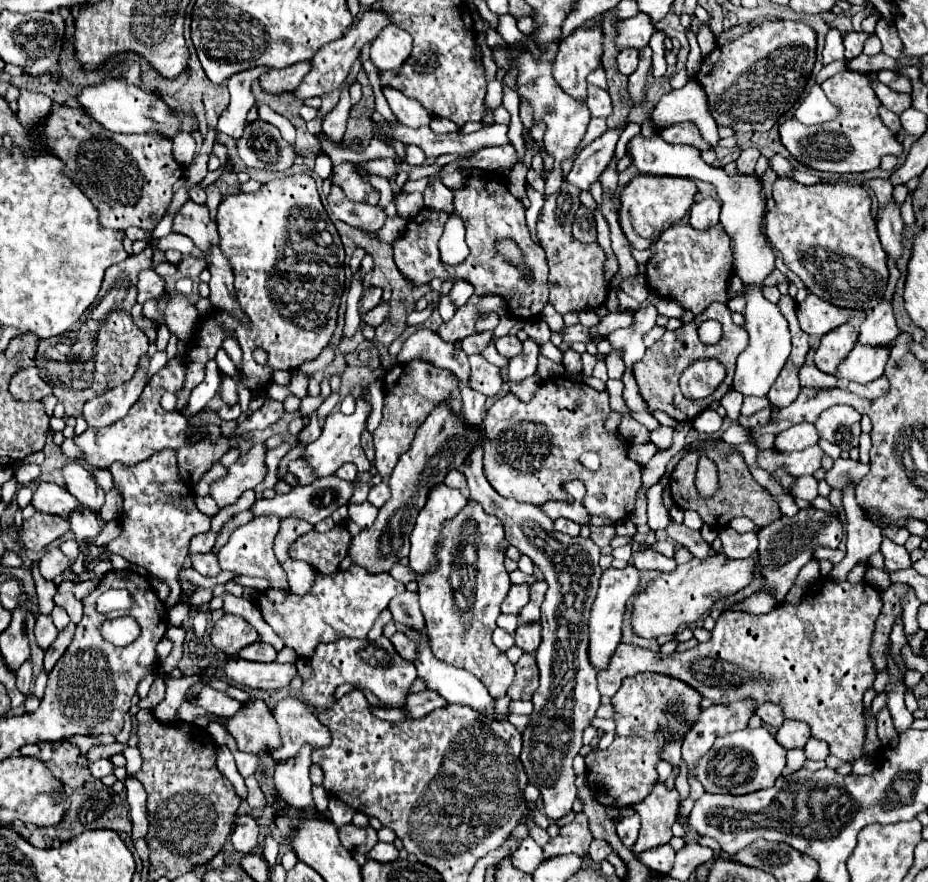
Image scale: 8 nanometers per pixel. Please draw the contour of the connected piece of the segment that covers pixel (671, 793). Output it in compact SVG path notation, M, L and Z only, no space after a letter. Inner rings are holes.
M657 781L653 791L639 803L633 805L635 813L641 817L639 839L633 845L633 853L643 853L647 849L669 843L673 837L671 827L677 821L681 797L677 789L669 789L663 781Z

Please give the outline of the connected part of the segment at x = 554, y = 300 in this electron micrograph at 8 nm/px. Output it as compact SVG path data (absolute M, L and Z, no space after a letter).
M567 181L561 183L561 189L545 199L545 205L539 213L537 221L537 237L547 253L549 263L549 303L557 309L557 313L565 315L571 311L591 311L599 307L605 299L605 281L603 281L603 263L605 253L597 243L581 245L571 235L571 223L575 217L575 209L579 209L581 189Z

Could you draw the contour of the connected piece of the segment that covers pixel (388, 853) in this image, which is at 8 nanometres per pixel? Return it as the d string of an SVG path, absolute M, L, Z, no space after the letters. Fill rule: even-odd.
M377 843L371 851L369 851L369 855L367 855L369 859L373 859L373 861L379 861L379 863L389 863L389 861L395 861L397 859L397 849L395 849L395 845L389 845L389 843Z

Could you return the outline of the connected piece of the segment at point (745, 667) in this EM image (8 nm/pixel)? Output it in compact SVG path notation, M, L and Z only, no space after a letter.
M819 577L819 581L815 585L811 585L813 591L805 591L803 599L799 605L787 605L787 603L781 603L777 605L775 609L771 609L769 613L763 613L763 615L749 615L745 611L725 611L717 617L717 623L711 631L711 639L707 643L699 643L695 645L693 649L685 651L685 653L671 653L671 655L661 655L661 653L655 653L655 651L649 651L649 649L641 649L641 647L633 647L633 645L619 645L617 647L617 653L613 657L613 663L609 663L609 669L605 669L605 673L599 673L599 691L601 695L605 697L613 697L621 685L621 681L625 677L631 677L631 675L637 675L637 673L645 673L645 671L651 671L651 673L661 673L661 675L669 675L669 677L675 677L679 681L685 681L687 685L691 685L695 691L701 693L701 697L709 697L713 703L723 703L723 705L729 705L729 703L735 703L735 701L743 701L743 699L753 699L759 705L763 703L775 703L783 709L783 717L785 719L795 719L795 721L805 721L811 729L811 737L815 739L821 739L829 745L831 749L831 755L839 757L841 761L853 761L853 759L859 759L863 757L863 739L865 739L865 719L863 719L863 695L867 689L871 689L873 681L875 681L875 671L873 671L873 663L871 663L871 657L869 657L869 645L871 645L871 635L873 635L873 625L875 625L875 619L877 615L881 613L881 597L879 597L879 591L871 585L863 585L863 583L857 583L857 585L851 585L847 581L833 581L829 577Z

